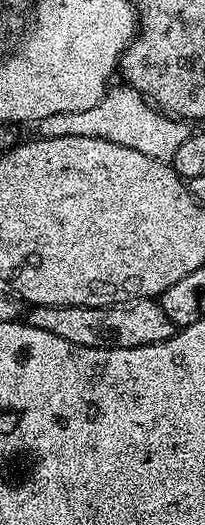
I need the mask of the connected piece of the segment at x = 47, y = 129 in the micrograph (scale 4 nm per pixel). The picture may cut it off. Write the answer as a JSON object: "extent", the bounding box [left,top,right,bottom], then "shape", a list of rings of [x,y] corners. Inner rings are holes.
{"extent":[35,85,189,163],"shape":[[[116,85],[98,100],[98,104],[94,104],[94,108],[86,108],[86,112],[57,112],[54,116],[46,116],[46,120],[35,123],[35,133],[41,138],[90,136],[111,142],[118,138],[126,148],[134,148],[134,152],[142,152],[142,156],[171,163],[174,152],[178,152],[188,138],[189,123],[161,112],[132,86]],[[116,130],[120,130],[120,134],[116,134]]]}

